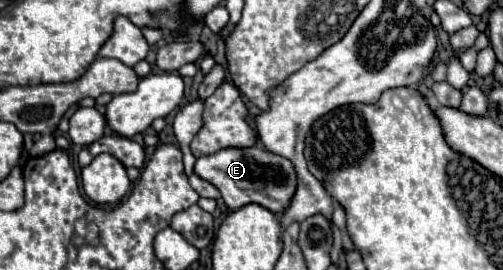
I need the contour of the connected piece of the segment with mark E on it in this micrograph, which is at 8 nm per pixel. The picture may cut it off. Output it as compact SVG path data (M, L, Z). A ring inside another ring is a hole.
M261 144L249 148L223 148L219 154L201 156L195 162L195 174L211 182L223 196L229 210L239 210L247 204L261 204L273 214L285 212L297 190L297 172L291 160L265 150Z

